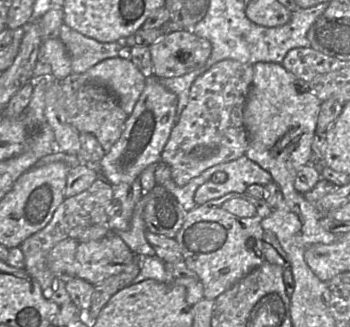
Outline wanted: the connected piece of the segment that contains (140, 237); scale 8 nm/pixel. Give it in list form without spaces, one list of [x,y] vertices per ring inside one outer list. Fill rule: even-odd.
[[[144,193],[135,205],[129,228],[125,231],[110,232],[116,233],[138,257],[156,256],[155,250],[148,243],[145,236],[147,228],[143,219],[143,211],[146,203],[147,196],[146,193]]]

